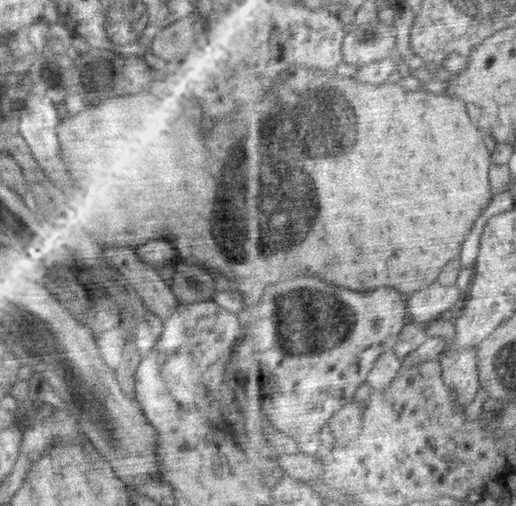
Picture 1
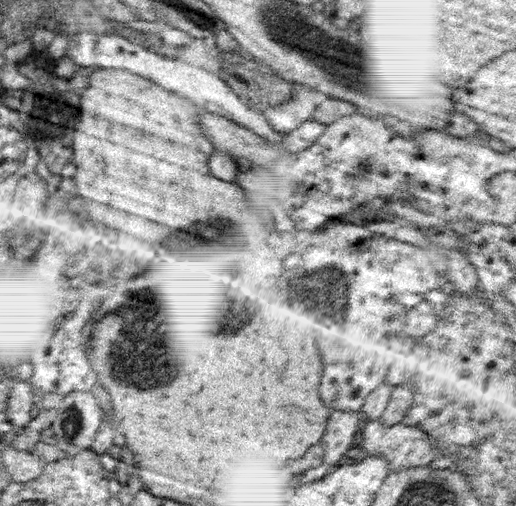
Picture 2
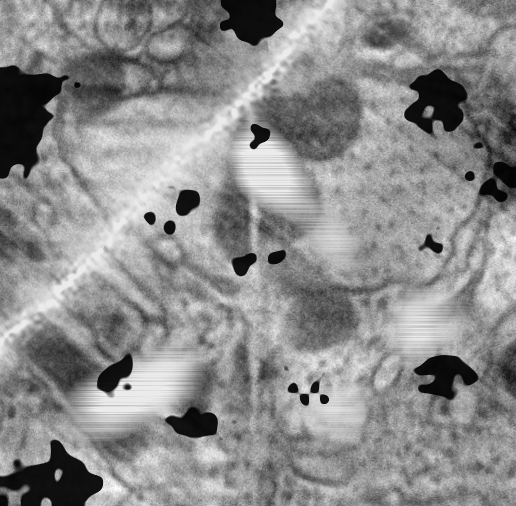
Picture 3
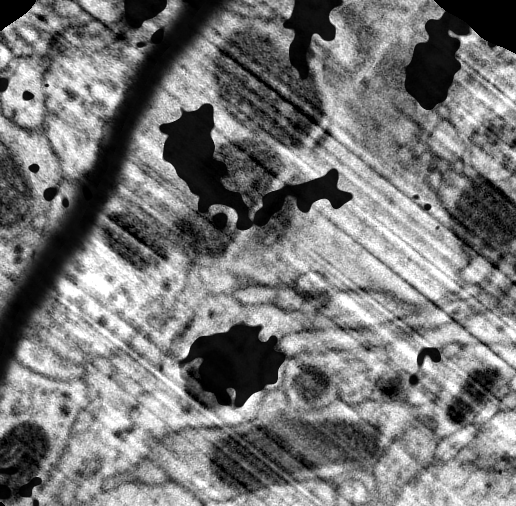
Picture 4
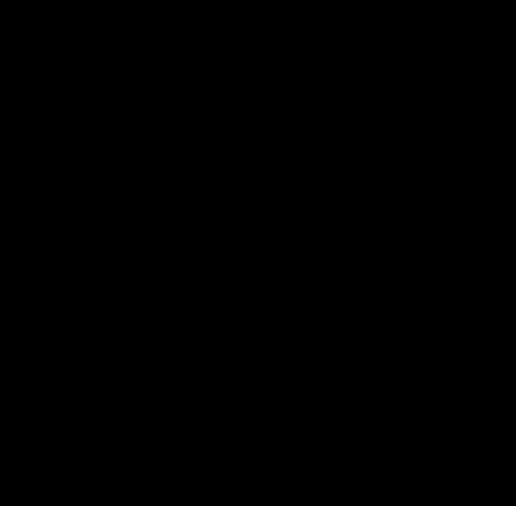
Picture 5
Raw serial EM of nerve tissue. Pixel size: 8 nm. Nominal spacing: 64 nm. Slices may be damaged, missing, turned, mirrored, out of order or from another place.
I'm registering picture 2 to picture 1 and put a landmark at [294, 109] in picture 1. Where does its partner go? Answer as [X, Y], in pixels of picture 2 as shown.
[128, 329]

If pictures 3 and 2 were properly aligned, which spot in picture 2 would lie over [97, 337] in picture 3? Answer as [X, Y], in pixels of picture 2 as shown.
[295, 84]

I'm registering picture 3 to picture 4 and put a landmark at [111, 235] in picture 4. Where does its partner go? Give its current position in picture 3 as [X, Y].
[340, 327]

